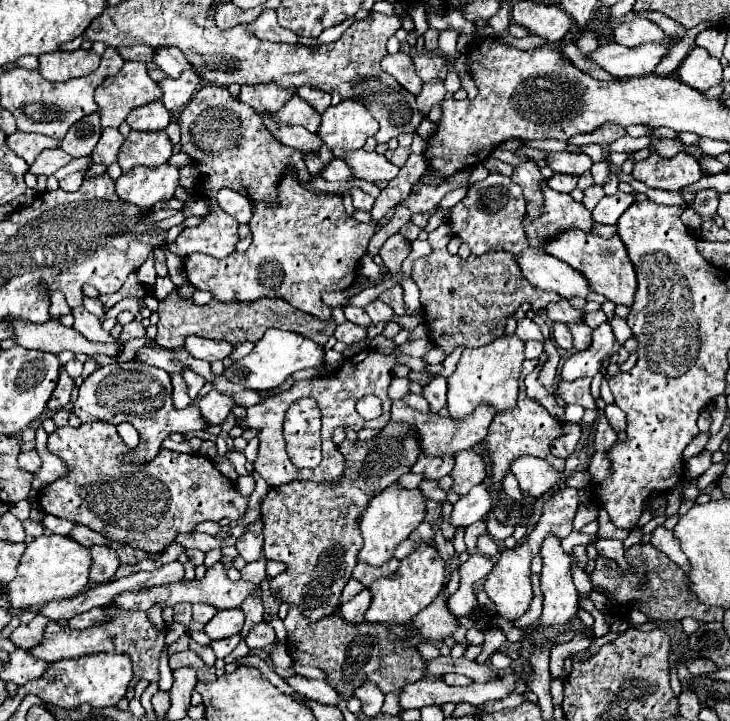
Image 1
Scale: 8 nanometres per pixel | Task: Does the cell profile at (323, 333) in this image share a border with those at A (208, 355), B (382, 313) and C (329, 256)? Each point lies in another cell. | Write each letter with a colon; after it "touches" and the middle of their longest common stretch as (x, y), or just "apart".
A: touches (208, 339)
B: apart
C: touches (274, 297)

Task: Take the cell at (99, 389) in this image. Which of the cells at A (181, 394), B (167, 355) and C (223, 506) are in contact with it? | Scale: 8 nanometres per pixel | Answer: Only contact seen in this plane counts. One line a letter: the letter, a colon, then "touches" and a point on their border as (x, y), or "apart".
A: touches (172, 398)
B: touches (153, 366)
C: touches (100, 420)

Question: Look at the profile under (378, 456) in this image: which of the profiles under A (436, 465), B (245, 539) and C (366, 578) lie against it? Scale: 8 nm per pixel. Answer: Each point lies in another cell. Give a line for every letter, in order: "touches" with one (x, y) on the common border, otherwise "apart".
A: touches (415, 461)
B: touches (263, 535)
C: touches (353, 568)

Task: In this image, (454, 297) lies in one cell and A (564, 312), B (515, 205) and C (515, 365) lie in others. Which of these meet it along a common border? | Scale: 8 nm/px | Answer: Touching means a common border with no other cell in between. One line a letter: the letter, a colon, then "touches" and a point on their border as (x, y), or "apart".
A: touches (553, 303)
B: touches (493, 250)
C: touches (485, 344)

